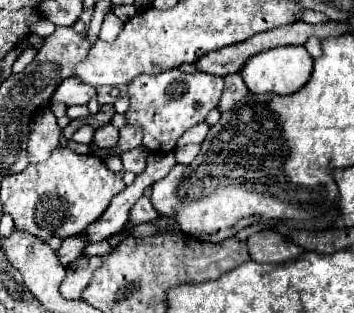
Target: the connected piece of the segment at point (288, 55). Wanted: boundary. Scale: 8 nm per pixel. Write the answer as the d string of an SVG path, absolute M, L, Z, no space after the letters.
M280 46L280 48L260 52L260 54L256 54L256 58L250 58L240 74L242 74L248 90L254 94L288 96L288 94L298 92L310 80L312 68L314 68L314 60L306 52L304 46Z

